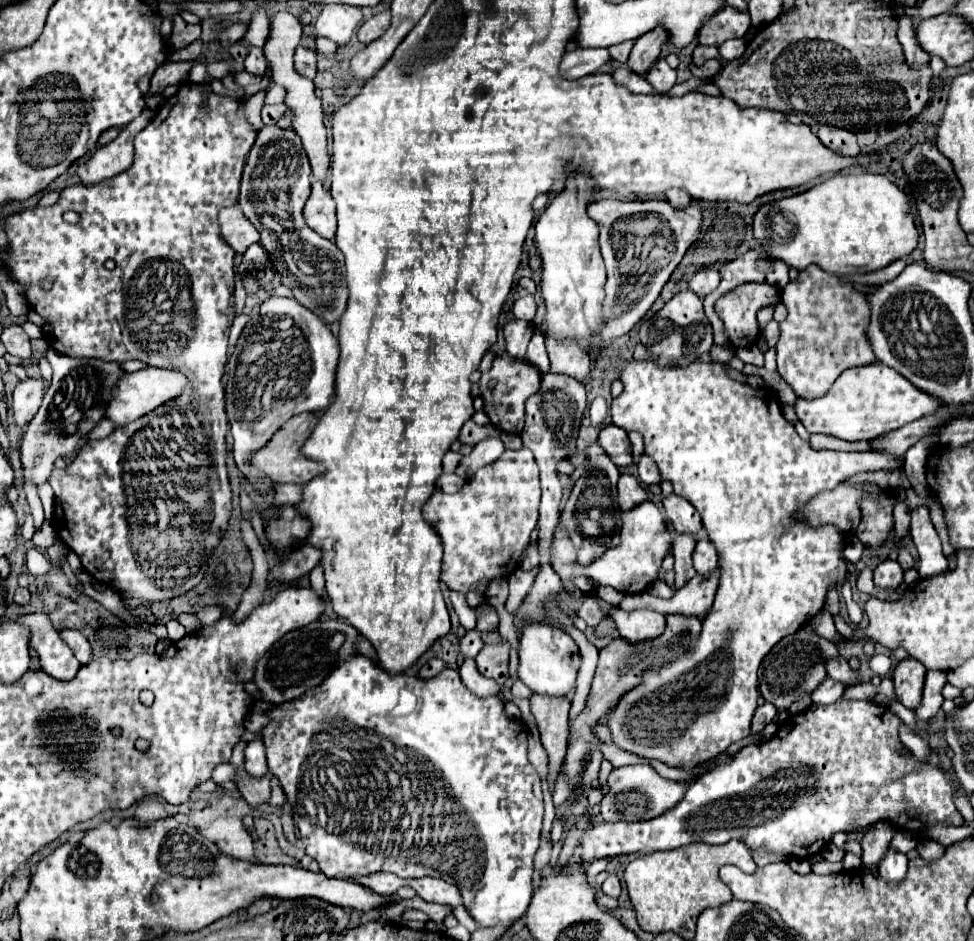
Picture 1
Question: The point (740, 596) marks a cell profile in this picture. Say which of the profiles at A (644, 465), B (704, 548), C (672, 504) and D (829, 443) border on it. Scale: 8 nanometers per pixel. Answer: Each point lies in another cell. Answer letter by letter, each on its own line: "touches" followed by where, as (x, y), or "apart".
A: touches (654, 462)
B: touches (713, 547)
C: touches (693, 507)
D: touches (836, 450)

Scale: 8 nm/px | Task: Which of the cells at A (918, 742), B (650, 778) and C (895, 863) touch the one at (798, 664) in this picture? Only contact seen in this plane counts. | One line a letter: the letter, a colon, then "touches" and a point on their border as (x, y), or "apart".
A: apart
B: apart
C: apart

